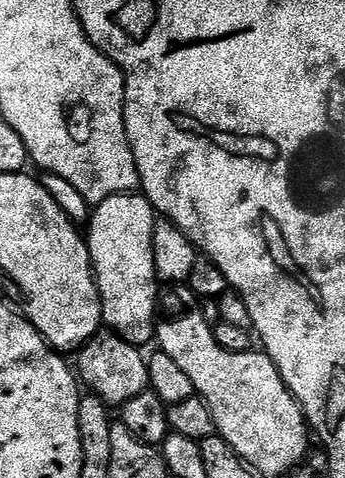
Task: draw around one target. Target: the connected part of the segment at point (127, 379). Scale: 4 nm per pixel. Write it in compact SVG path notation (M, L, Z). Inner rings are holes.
M100 330L81 345L77 352L79 357L73 360L73 364L78 379L90 395L101 398L109 406L122 406L129 402L129 398L137 398L137 394L148 391L149 388L147 356L139 352L142 352L140 345L125 342L125 338L116 332Z

